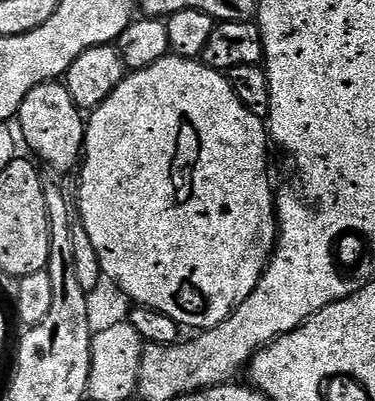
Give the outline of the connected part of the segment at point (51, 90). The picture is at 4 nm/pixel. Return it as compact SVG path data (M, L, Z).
M61 81L45 82L32 88L32 92L28 92L28 96L24 96L24 104L20 104L16 125L22 129L23 140L30 145L31 152L29 151L29 153L31 155L39 154L52 169L67 172L73 171L79 165L86 144L86 122L83 111L73 102L68 88Z

